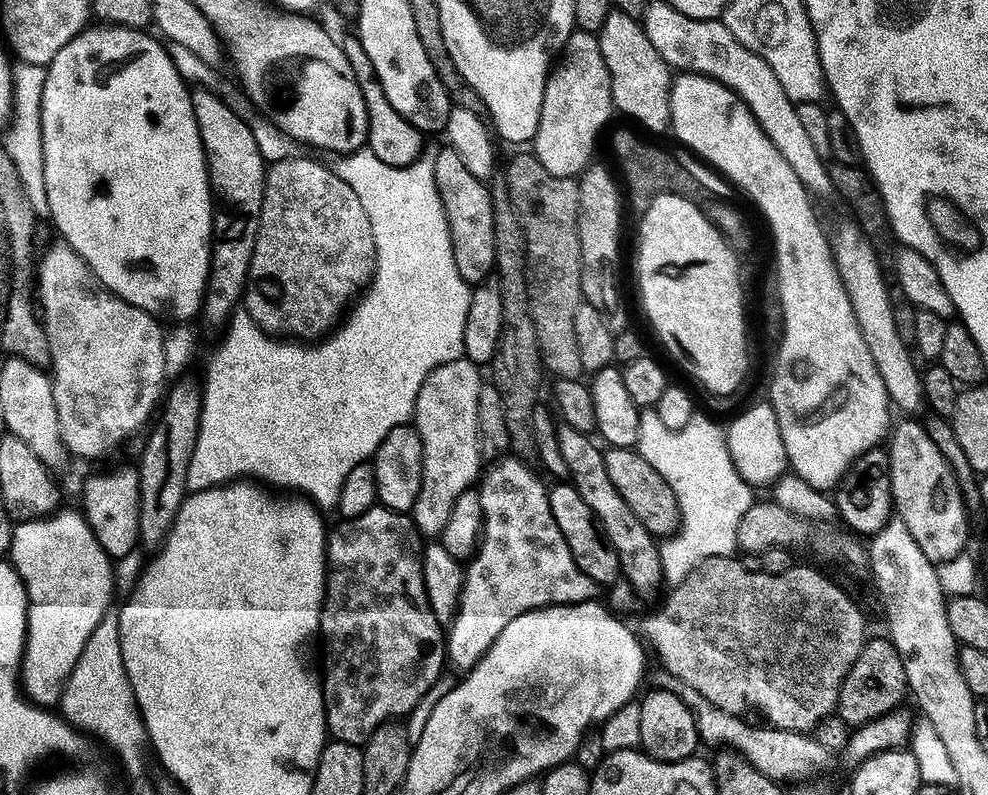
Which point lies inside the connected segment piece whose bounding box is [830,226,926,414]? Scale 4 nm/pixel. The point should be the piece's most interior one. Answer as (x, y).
(856, 263)

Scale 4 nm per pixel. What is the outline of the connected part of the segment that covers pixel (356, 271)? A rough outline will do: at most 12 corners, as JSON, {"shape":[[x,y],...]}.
{"shape":[[271,161],[242,308],[316,342],[376,271],[358,195]]}

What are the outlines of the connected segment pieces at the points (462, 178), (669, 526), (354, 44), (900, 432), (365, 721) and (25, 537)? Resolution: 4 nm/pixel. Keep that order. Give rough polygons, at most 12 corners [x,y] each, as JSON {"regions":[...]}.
{"regions":[[[458,150],[433,155],[434,184],[458,274],[493,275],[489,185]],[[605,447],[606,475],[651,536],[671,537],[680,507],[635,448]],[[359,35],[342,47],[362,90],[366,146],[388,166],[410,166],[425,133],[386,98]],[[923,423],[891,429],[895,515],[938,565],[970,513]],[[411,515],[326,536],[332,740],[411,716],[446,668]],[[79,511],[12,530],[28,593],[18,677],[56,706],[109,611],[114,564]]]}

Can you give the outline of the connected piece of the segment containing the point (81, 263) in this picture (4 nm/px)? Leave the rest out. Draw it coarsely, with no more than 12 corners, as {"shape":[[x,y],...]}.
{"shape":[[63,242],[38,304],[62,442],[96,460],[153,419],[165,329]]}

